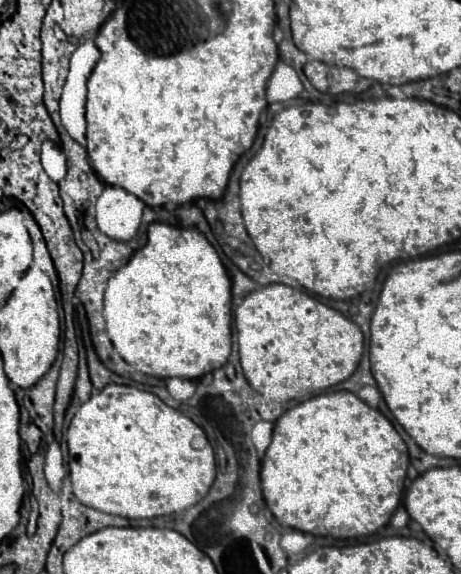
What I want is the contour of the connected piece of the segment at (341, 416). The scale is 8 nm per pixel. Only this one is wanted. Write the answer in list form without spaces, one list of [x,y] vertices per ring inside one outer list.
[[[352,391],[320,393],[288,409],[276,421],[272,443],[262,461],[262,493],[282,525],[314,535],[352,539],[368,535],[390,521],[402,497],[408,463],[408,447],[378,409],[366,405]]]

